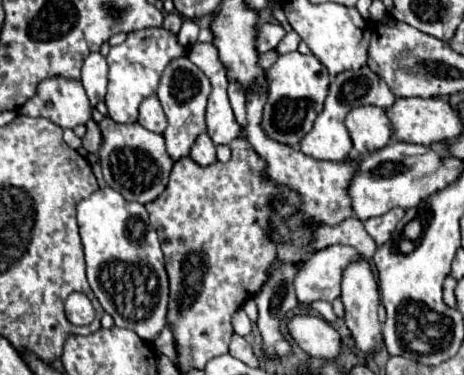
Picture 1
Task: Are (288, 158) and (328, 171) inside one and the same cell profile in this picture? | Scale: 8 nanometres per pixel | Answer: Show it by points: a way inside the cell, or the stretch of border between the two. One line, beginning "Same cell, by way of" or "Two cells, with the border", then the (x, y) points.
Same cell, by way of (328, 170)

